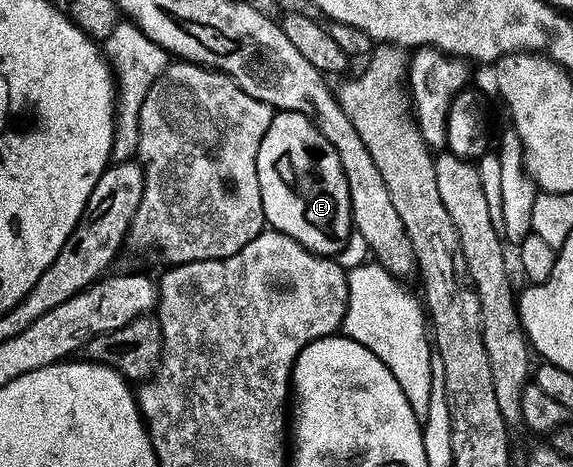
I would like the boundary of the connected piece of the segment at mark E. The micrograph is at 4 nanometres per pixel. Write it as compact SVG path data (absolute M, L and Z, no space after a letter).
M283 111L277 112L272 118L270 127L266 131L266 135L262 139L262 147L258 147L258 187L262 191L262 211L264 212L264 220L277 233L284 233L290 239L294 239L299 245L303 245L309 253L319 255L321 258L330 258L338 254L344 244L347 243L348 237L354 231L352 224L352 203L350 201L350 191L346 175L342 171L342 163L338 151L334 151L334 147L330 145L328 140L316 130L316 124L311 121L306 115L301 113L286 113Z

